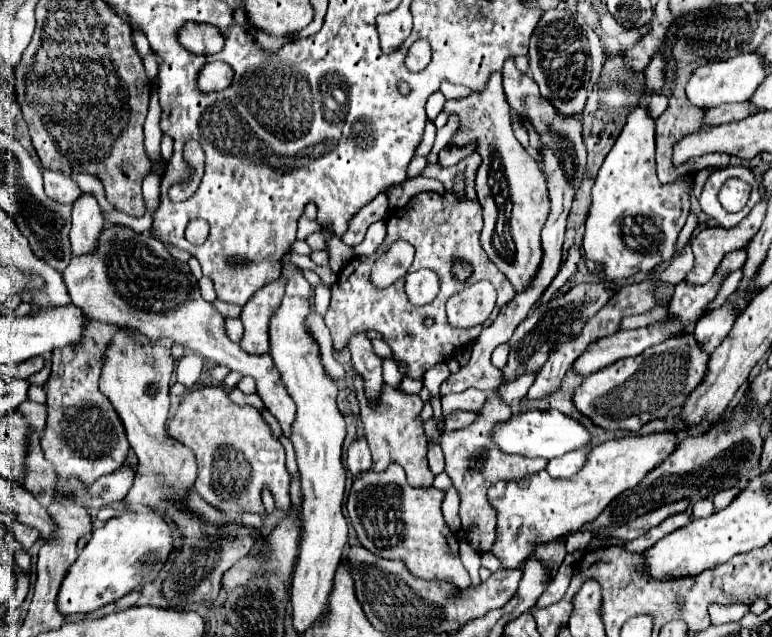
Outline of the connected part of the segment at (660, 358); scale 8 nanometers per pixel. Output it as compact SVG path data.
M692 332L668 338L666 342L644 350L636 358L618 360L614 366L590 374L576 390L574 404L596 426L638 432L646 422L666 418L670 412L680 410L684 398L696 390L700 380L704 380L708 358L710 354L704 354L704 350L696 346Z

